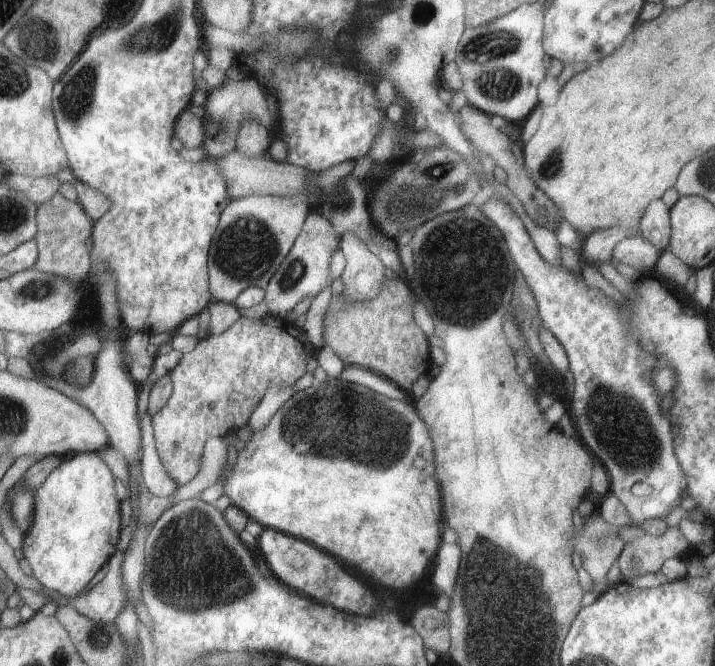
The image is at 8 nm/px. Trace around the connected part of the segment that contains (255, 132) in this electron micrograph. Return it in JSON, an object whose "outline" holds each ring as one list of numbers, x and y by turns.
{"outline":[[246,118,240,124,240,132,238,132,236,140,238,152,242,152,250,158,260,155,265,156,272,143,268,129,256,122,254,118]]}

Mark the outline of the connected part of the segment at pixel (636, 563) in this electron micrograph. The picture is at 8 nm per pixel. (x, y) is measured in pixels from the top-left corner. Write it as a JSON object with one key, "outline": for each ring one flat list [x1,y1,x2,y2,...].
{"outline":[[670,526,662,536,638,536,632,542,628,542,618,556,621,574,635,577,651,572,657,573,668,558,678,558,679,553,689,546,686,536,678,527]]}

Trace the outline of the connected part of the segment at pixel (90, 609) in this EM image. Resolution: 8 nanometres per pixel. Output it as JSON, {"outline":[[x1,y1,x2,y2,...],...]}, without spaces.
{"outline":[[116,550,108,562,109,570,105,578,96,584,87,594,71,597,69,604,74,606,82,616,96,622,114,623,116,616,128,604,128,594,122,580,122,558,124,551]]}

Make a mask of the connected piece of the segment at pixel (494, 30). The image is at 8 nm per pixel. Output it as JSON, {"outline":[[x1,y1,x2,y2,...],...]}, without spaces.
{"outline":[[522,4,510,14,486,26,465,28,457,46,456,64,462,76,462,92,473,107,502,116,510,123,527,119,539,105,538,89,547,76,547,55,543,46,543,4]]}

